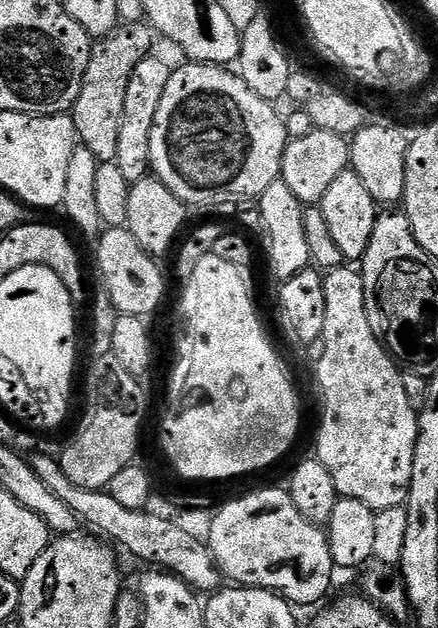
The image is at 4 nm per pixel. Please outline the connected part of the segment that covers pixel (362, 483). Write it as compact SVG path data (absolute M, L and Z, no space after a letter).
M353 265L335 267L324 276L324 281L323 297L327 297L327 313L323 321L321 337L327 341L327 350L323 361L316 363L315 371L317 371L317 383L321 386L321 395L325 398L325 412L321 415L321 428L317 431L315 458L325 466L327 473L331 473L331 481L335 481L335 489L340 498L363 501L363 505L367 505L374 513L386 511L392 507L400 507L409 495L411 465L415 465L415 441L417 440L417 416L419 413L411 405L411 401L407 401L407 389L403 389L403 381L401 380L402 368L389 354L384 342L379 338L378 332L371 329L371 321L367 321L367 297L360 270Z

